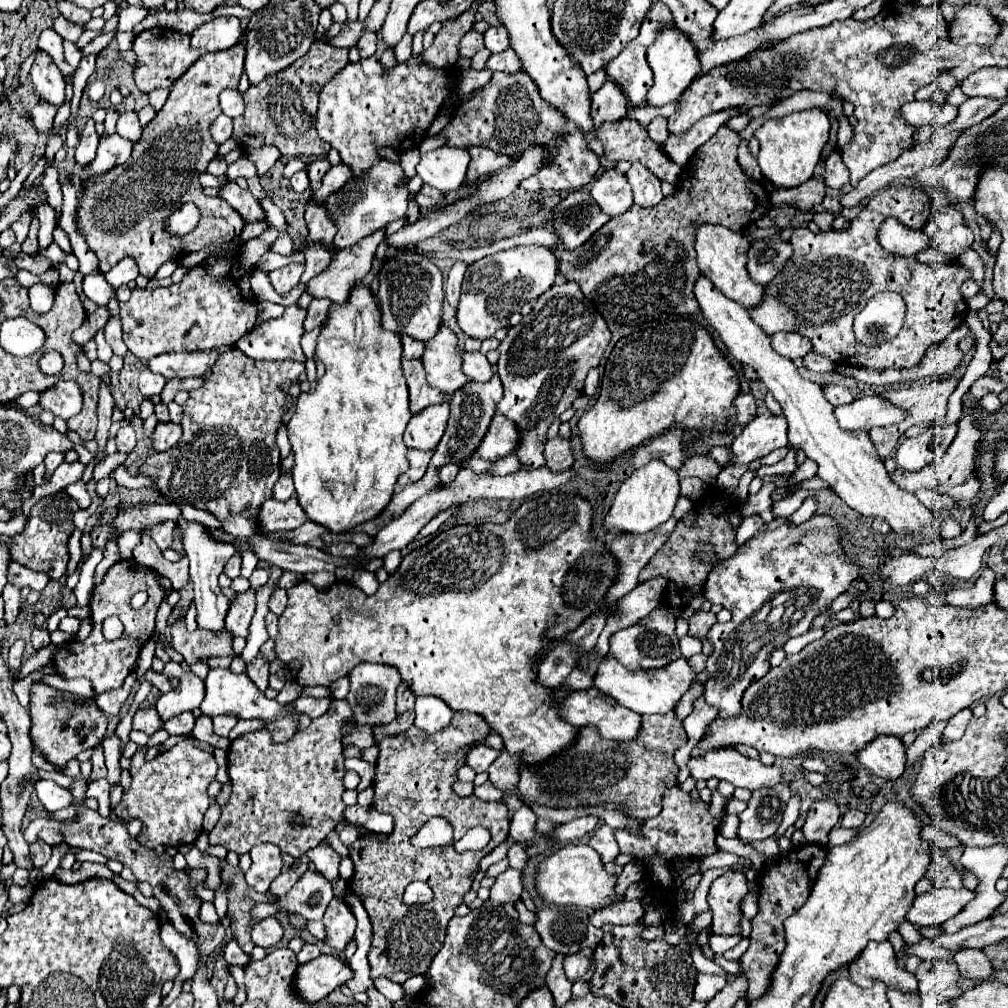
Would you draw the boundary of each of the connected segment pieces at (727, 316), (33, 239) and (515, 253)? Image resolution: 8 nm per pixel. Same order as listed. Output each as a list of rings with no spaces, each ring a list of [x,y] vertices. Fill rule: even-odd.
[[[700,277],[694,287],[694,295],[700,303],[700,309],[714,331],[724,341],[728,353],[750,365],[758,371],[760,381],[774,393],[776,401],[782,407],[784,417],[788,419],[788,441],[798,445],[808,459],[818,465],[818,477],[828,481],[838,497],[842,497],[852,509],[864,517],[882,517],[890,523],[892,529],[906,529],[906,535],[916,535],[930,539],[934,531],[940,529],[940,523],[930,517],[930,511],[910,493],[900,489],[880,461],[874,443],[866,431],[842,431],[834,417],[834,407],[824,399],[822,387],[810,379],[804,379],[796,365],[778,355],[770,345],[770,335],[766,335],[750,317],[742,305],[730,301],[722,291],[718,291],[710,279]]]
[[[34,215],[32,219],[32,225],[30,225],[30,233],[28,233],[28,239],[22,243],[22,251],[24,253],[38,253],[38,217]]]
[[[520,245],[472,263],[462,281],[462,297],[456,313],[460,329],[464,335],[476,339],[494,337],[496,329],[508,327],[510,315],[518,313],[524,303],[530,303],[554,285],[556,273],[558,259],[550,247],[542,245]]]

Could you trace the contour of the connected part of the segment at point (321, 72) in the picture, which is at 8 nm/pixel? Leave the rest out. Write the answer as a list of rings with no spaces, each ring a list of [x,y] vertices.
[[[312,43],[304,57],[296,59],[290,67],[266,77],[262,83],[252,85],[244,93],[244,115],[234,121],[234,137],[242,147],[274,145],[280,149],[282,157],[324,157],[330,151],[330,145],[324,143],[314,129],[318,91],[338,73],[338,69],[344,69],[346,63],[348,49],[338,49],[330,43]]]

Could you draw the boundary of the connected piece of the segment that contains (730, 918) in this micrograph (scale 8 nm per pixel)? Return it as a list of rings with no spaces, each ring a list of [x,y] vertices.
[[[724,873],[720,875],[710,891],[708,891],[708,905],[712,911],[712,929],[716,935],[728,935],[738,931],[740,933],[740,901],[748,895],[748,881],[744,873]]]

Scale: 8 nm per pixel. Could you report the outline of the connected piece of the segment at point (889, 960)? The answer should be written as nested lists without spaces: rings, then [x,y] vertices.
[[[872,941],[864,953],[860,953],[858,961],[848,969],[850,979],[858,987],[872,987],[874,981],[882,981],[892,989],[902,993],[914,993],[918,989],[918,981],[914,973],[900,969],[896,961],[896,953],[888,941],[876,943]]]

